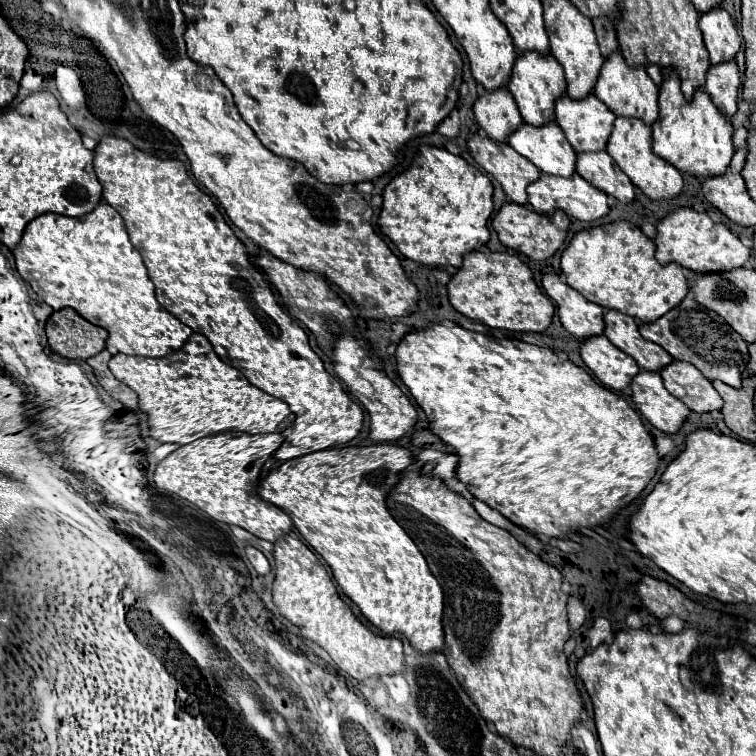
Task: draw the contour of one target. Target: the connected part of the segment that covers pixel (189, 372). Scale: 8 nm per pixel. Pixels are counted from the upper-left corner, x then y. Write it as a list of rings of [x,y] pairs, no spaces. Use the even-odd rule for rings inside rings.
[[[193,333],[191,343],[183,345],[183,349],[163,359],[117,353],[109,361],[109,369],[121,383],[125,383],[137,393],[139,409],[149,415],[149,427],[151,427],[149,435],[159,443],[185,445],[195,439],[215,435],[221,431],[233,431],[233,429],[243,431],[243,433],[283,433],[295,421],[295,415],[291,413],[287,403],[253,387],[233,365],[221,361],[215,355],[213,345],[207,341],[207,337],[199,333]]]

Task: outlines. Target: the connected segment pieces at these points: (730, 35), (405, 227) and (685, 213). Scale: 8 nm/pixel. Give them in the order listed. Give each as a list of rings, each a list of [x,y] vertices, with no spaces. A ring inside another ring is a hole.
[[[715,7],[707,13],[703,13],[699,19],[699,27],[703,31],[705,47],[711,55],[713,65],[735,59],[735,55],[741,47],[741,37],[735,29],[733,19],[729,17],[729,13],[725,9]]]
[[[423,145],[411,167],[383,189],[379,227],[407,259],[427,267],[461,267],[465,253],[477,251],[489,241],[487,219],[491,213],[489,177],[447,149]]]
[[[677,209],[669,213],[659,225],[657,225],[657,253],[661,265],[679,263],[681,267],[693,271],[693,273],[721,273],[725,269],[739,269],[749,263],[751,251],[739,241],[737,235],[733,235],[725,225],[713,223],[707,213],[697,213],[695,209]]]

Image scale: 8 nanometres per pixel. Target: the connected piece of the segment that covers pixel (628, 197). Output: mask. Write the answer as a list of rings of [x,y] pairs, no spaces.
[[[579,153],[577,155],[577,173],[589,181],[593,187],[615,197],[621,203],[633,203],[635,187],[627,175],[615,167],[609,153]]]

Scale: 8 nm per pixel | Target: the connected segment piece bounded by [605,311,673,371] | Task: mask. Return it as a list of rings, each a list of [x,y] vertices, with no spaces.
[[[619,311],[605,313],[605,337],[617,349],[631,355],[643,371],[661,371],[673,361],[667,351],[641,337],[633,317]]]

